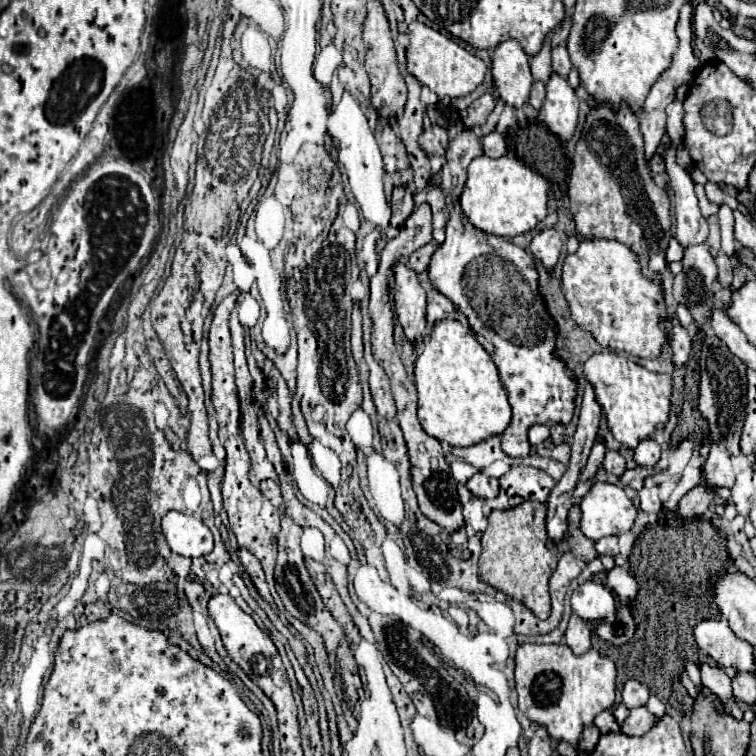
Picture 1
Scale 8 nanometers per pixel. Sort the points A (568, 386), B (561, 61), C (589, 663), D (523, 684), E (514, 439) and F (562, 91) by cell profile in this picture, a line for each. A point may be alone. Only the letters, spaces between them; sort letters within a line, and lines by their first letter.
A E
B
C D
F

